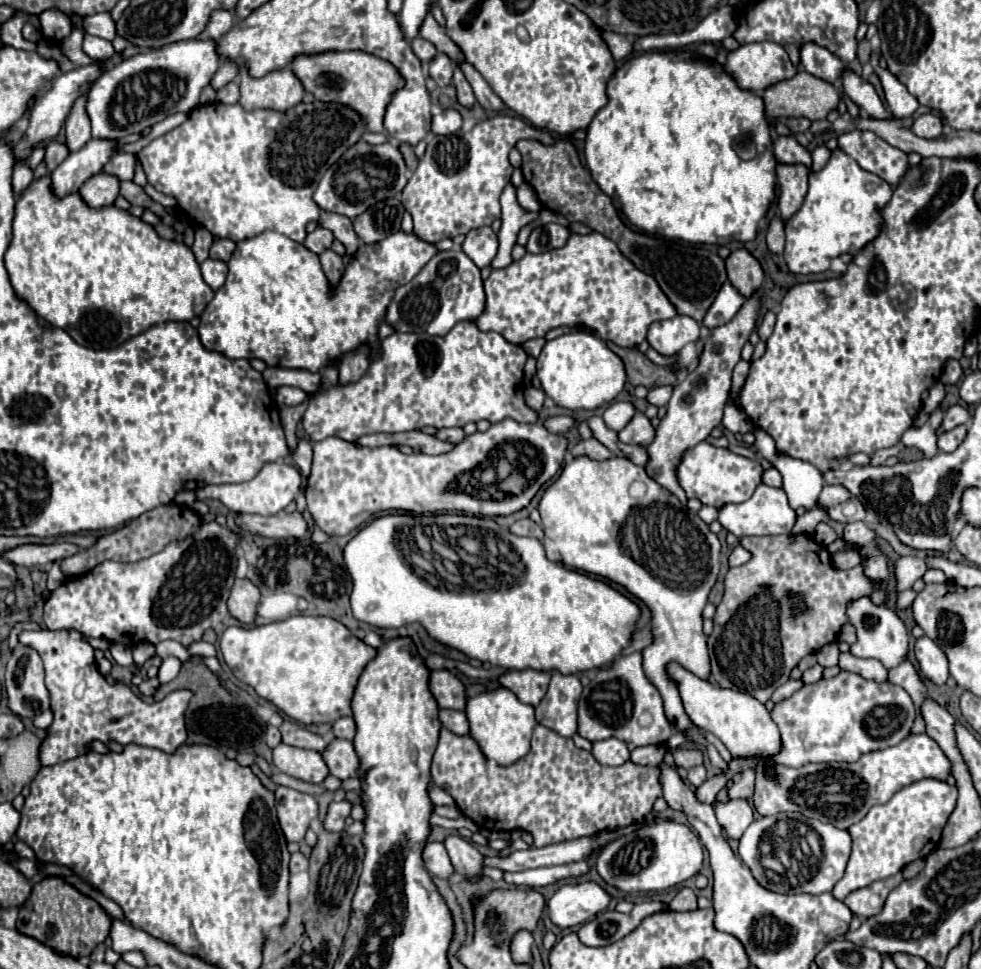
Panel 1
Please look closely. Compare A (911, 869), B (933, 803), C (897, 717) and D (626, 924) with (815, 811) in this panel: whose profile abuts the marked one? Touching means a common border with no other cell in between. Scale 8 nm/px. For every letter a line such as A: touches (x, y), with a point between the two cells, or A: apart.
A: apart
B: touches (893, 795)
C: touches (840, 761)
D: apart

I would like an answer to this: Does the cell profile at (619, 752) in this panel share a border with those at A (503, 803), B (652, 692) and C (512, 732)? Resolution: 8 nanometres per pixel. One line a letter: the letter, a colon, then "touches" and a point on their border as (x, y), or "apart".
A: touches (606, 765)
B: touches (617, 739)
C: apart

